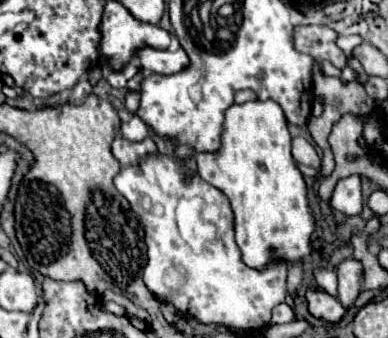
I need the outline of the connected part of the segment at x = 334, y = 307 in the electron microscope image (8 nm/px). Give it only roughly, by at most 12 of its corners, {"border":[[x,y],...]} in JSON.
{"border":[[308,287],[308,309],[314,317],[340,321],[342,303],[320,287]]}

